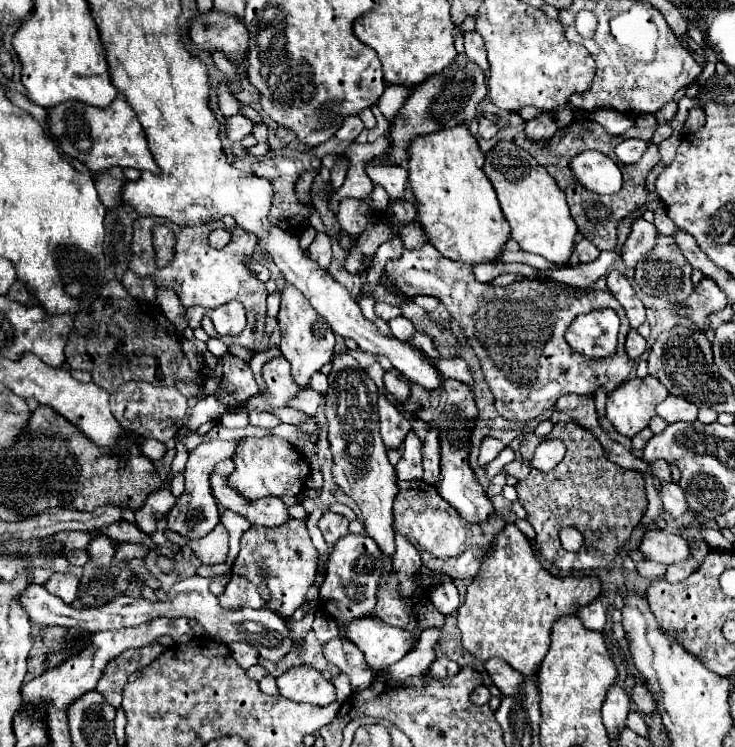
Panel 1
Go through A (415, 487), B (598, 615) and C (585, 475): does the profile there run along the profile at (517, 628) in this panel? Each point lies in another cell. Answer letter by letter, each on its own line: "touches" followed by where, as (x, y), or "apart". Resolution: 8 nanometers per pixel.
A: touches (487, 551)
B: touches (590, 602)
C: touches (575, 574)

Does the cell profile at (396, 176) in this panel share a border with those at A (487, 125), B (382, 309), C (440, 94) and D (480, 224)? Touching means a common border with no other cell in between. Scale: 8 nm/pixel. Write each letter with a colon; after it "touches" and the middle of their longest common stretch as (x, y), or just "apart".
A: apart
B: apart
C: touches (387, 164)
D: touches (407, 175)

